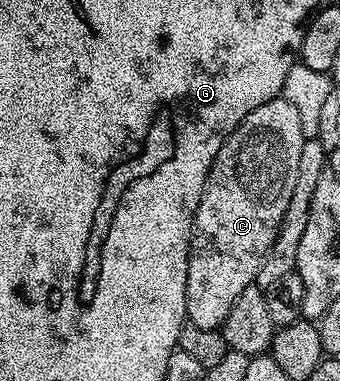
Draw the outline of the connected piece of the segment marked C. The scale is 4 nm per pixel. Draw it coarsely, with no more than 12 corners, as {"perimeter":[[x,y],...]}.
{"perimeter":[[295,106],[252,109],[204,181],[186,318],[255,286],[300,173]]}

